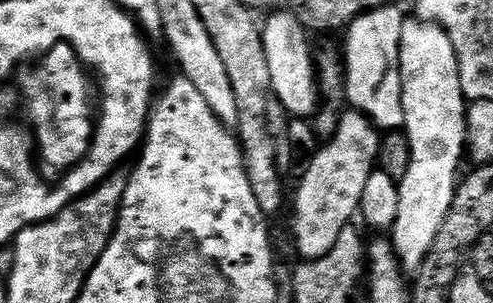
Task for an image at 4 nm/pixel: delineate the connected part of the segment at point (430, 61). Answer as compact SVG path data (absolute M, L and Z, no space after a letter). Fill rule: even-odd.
M419 19L405 20L400 44L400 78L404 112L403 132L409 141L410 163L405 178L398 183L398 219L390 231L390 240L401 266L405 270L415 271L426 259L430 247L434 247L434 239L438 239L438 231L442 231L442 223L450 211L450 203L454 203L458 184L456 172L460 169L460 160L466 157L468 144L468 105L462 91L458 55L454 51L454 43L450 43L450 35L446 35L441 25L433 25L431 21Z

